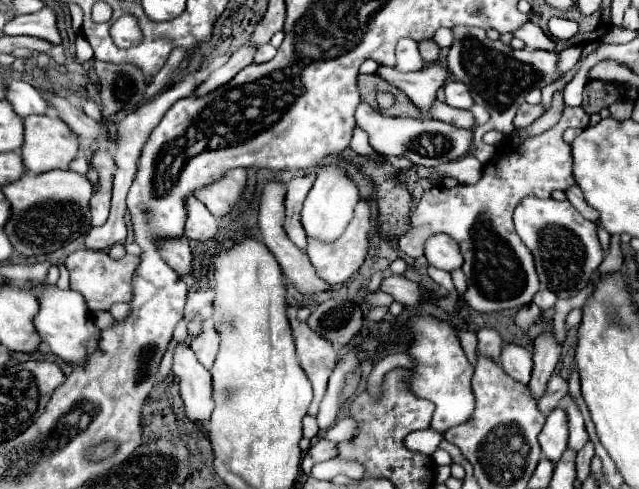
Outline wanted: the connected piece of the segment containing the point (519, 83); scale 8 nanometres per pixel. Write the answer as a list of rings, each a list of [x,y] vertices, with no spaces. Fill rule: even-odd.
[[[458,25],[452,29],[454,43],[446,57],[448,71],[462,83],[468,85],[472,99],[478,105],[484,105],[490,111],[490,121],[474,129],[473,153],[484,165],[496,156],[496,150],[486,150],[485,143],[481,141],[482,133],[496,129],[500,133],[512,133],[514,131],[514,115],[526,97],[522,91],[530,89],[542,89],[554,81],[560,79],[556,73],[558,53],[554,51],[540,51],[540,49],[512,49],[510,45],[504,45],[502,41],[490,41],[480,27],[468,27]]]

